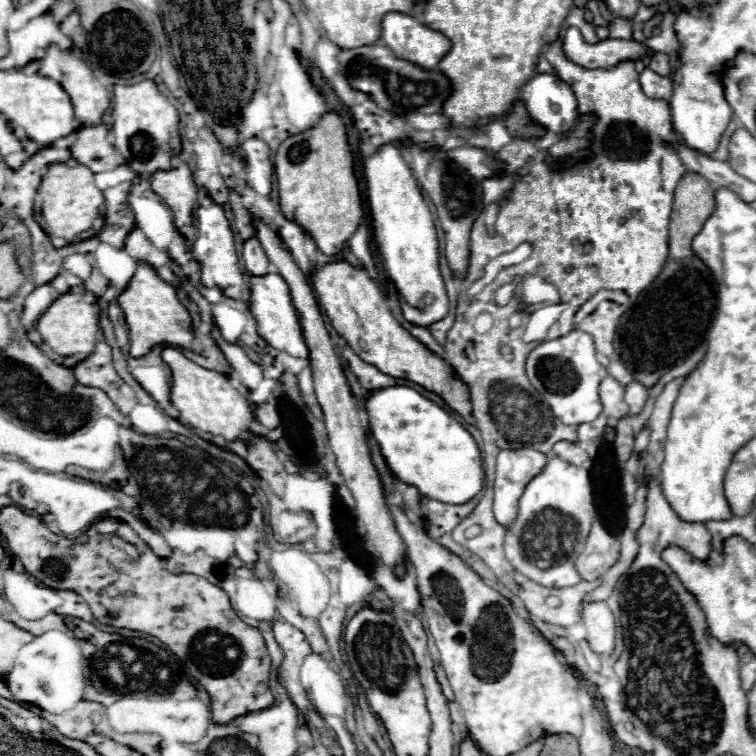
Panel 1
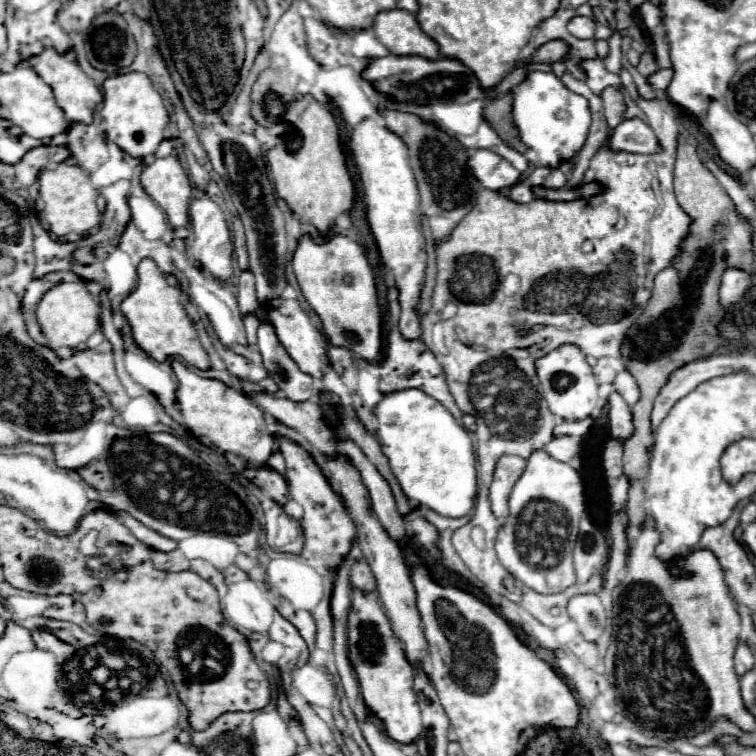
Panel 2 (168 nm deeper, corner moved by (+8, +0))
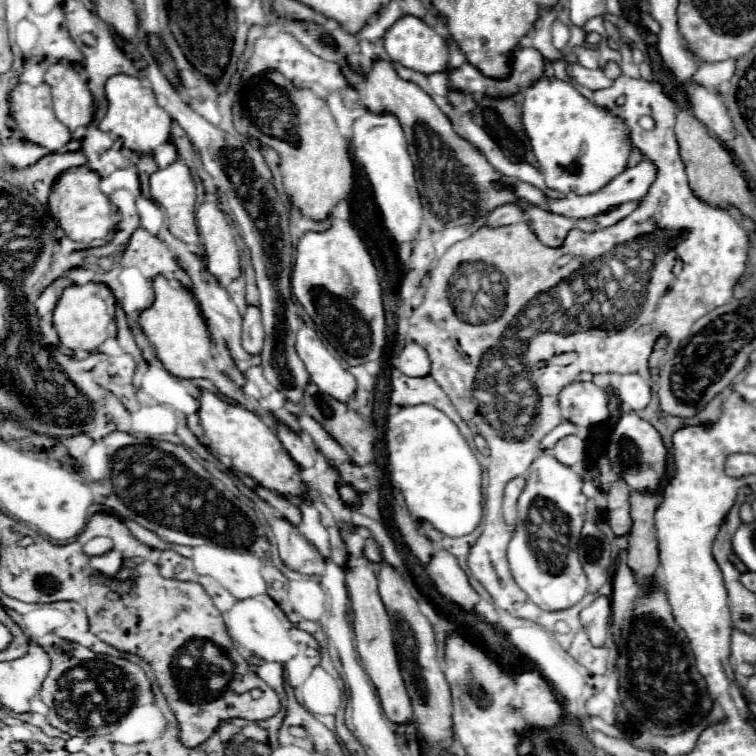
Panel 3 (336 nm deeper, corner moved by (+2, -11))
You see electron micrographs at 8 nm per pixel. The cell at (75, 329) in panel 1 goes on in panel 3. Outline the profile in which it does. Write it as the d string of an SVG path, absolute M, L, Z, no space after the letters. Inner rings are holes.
M92 284L86 286L70 286L62 292L58 306L54 310L54 328L60 336L60 342L70 348L82 348L88 352L94 352L110 334L114 328L114 316L108 312L106 302L94 292Z

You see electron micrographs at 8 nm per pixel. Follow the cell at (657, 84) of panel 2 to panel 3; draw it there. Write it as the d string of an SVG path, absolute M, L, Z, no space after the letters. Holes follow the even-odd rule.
M726 60L726 62L712 62L702 66L696 74L694 74L694 82L698 84L706 84L706 88L716 88L724 82L730 80L730 76L734 76L734 68L736 62L734 60Z

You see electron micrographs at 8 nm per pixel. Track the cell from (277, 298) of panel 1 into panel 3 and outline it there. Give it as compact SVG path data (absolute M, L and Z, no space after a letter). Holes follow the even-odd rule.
M304 326L298 332L296 350L310 374L310 380L322 392L344 404L354 398L356 378L340 366L340 362L326 350L326 346L320 342L318 334L312 328Z

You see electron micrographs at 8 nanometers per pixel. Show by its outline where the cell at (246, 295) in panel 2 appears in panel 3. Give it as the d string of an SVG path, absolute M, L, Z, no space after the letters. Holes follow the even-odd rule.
M248 306L248 312L244 316L244 332L242 332L242 346L248 354L260 354L264 344L264 332L262 332L262 318L259 308Z

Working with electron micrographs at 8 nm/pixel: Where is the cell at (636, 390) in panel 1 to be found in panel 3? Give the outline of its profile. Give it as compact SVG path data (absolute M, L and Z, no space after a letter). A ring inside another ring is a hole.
M616 374L612 388L620 396L624 410L642 410L652 398L650 382L640 374Z

